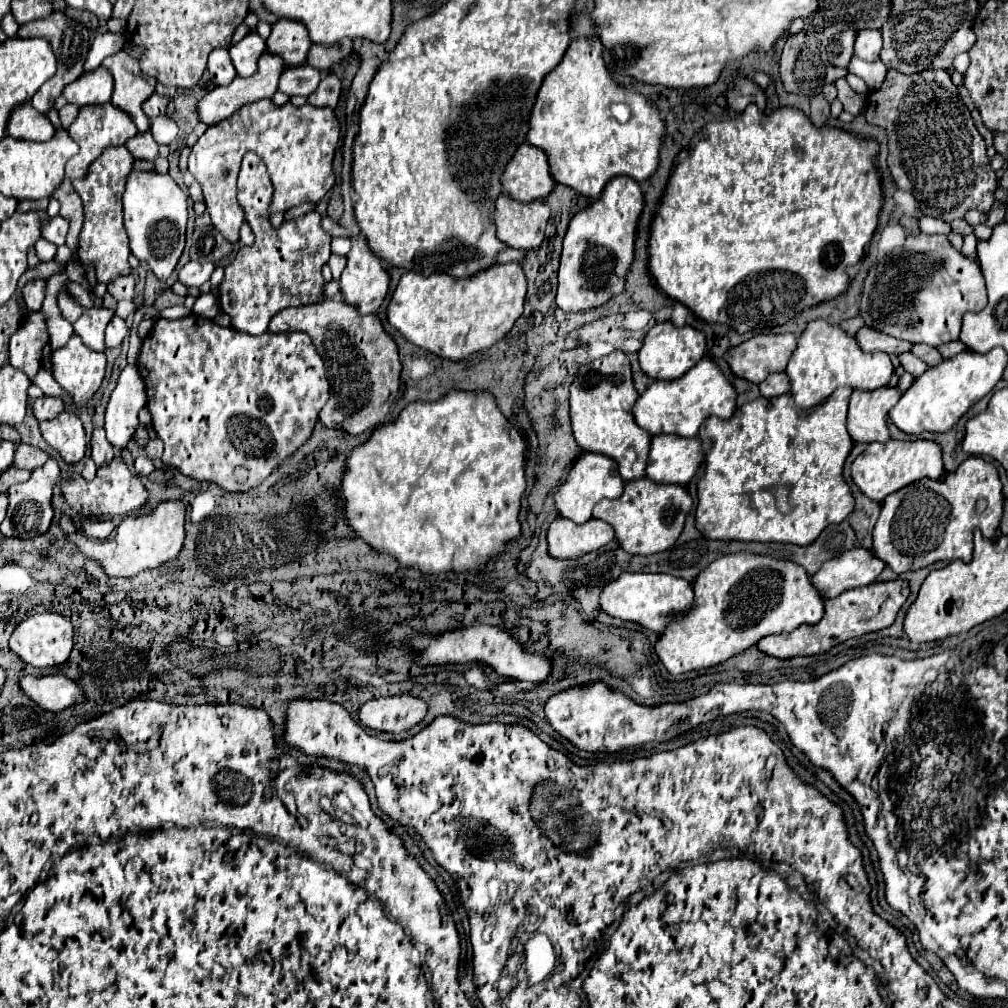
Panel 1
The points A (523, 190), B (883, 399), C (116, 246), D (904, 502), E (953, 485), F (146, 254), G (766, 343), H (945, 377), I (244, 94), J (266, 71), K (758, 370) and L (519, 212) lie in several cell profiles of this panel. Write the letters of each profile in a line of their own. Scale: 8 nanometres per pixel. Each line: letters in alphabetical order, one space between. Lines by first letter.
A
B
C
D E
F
G K
H
I J
L

